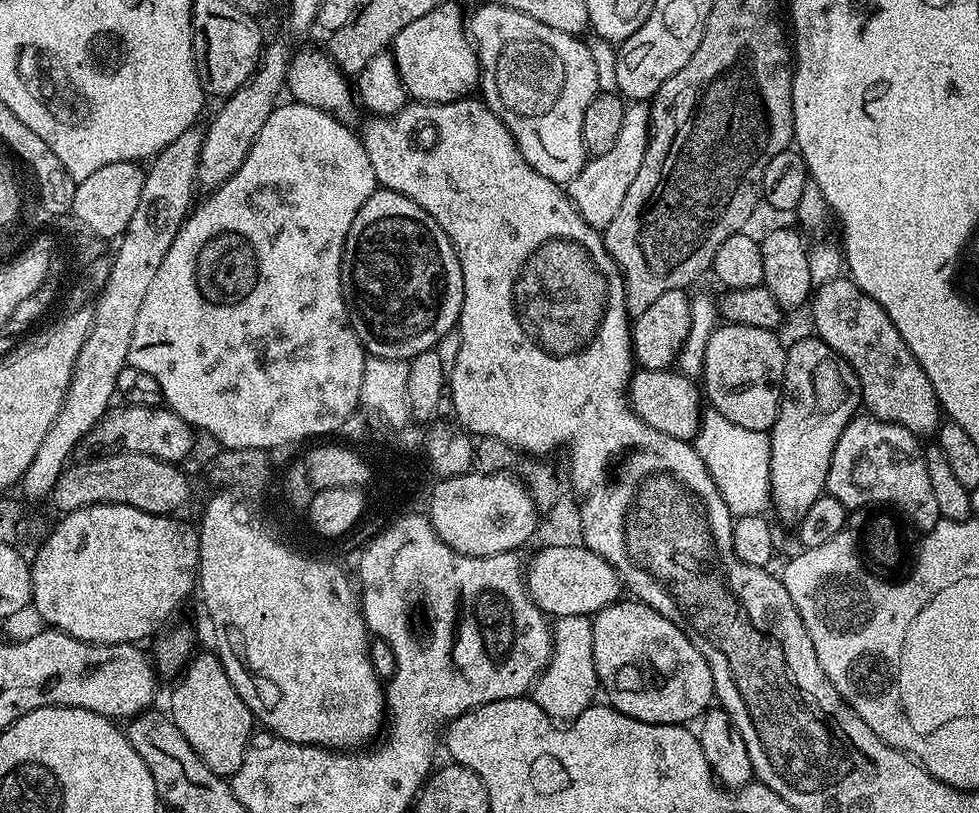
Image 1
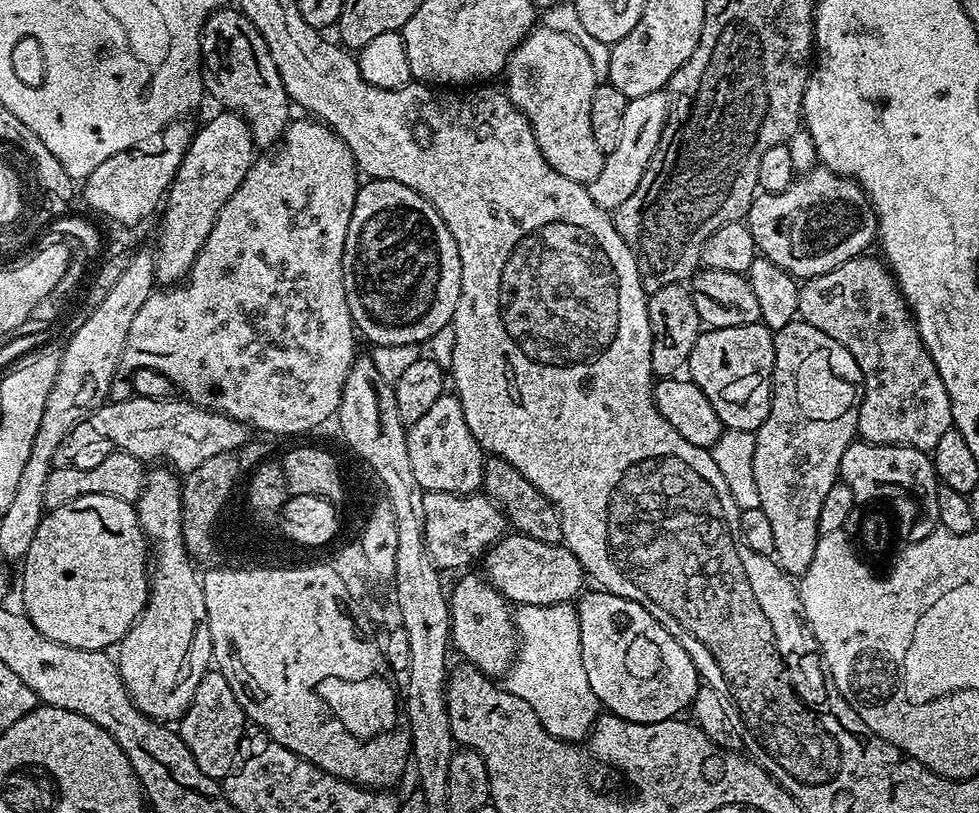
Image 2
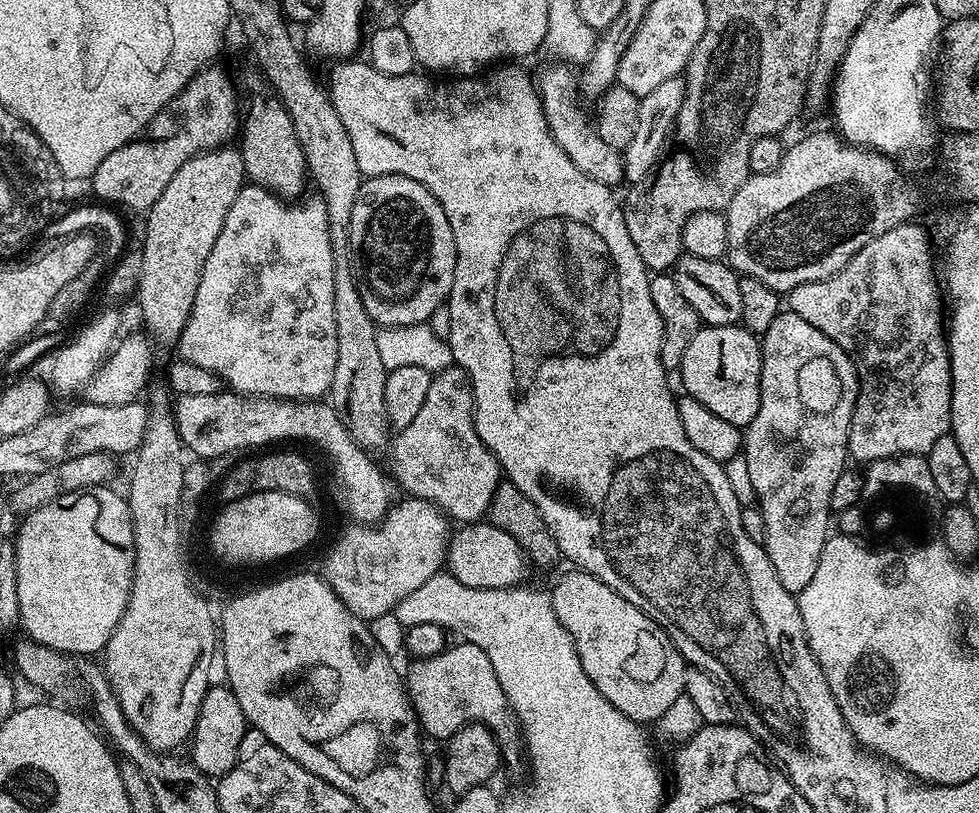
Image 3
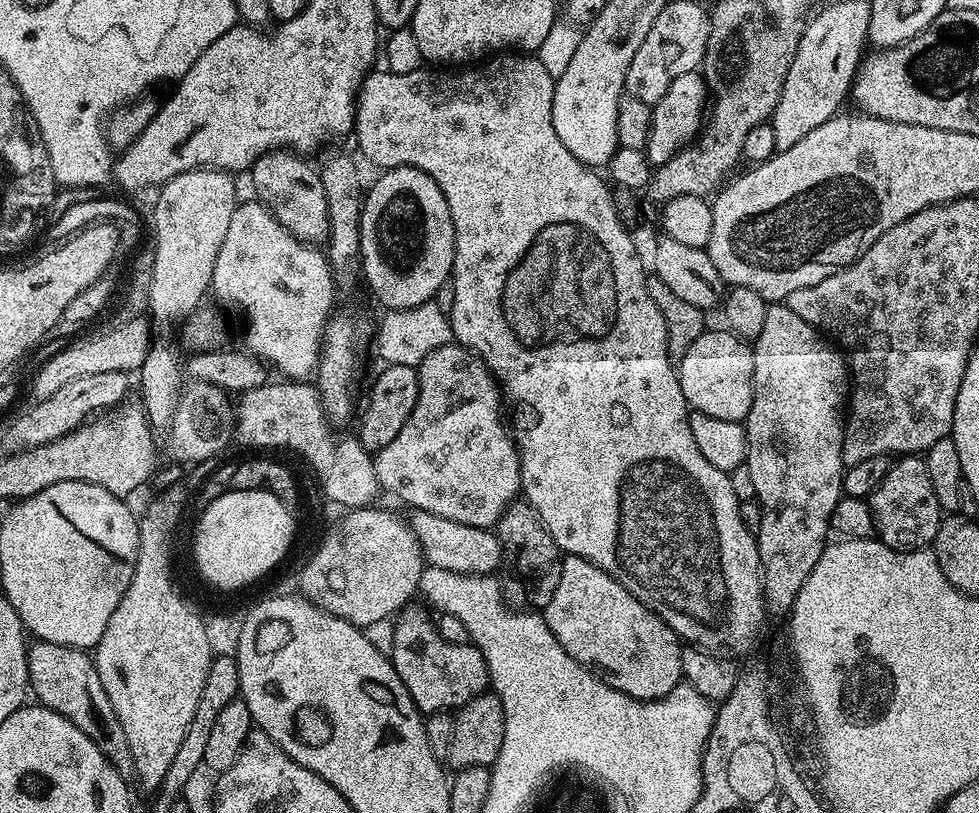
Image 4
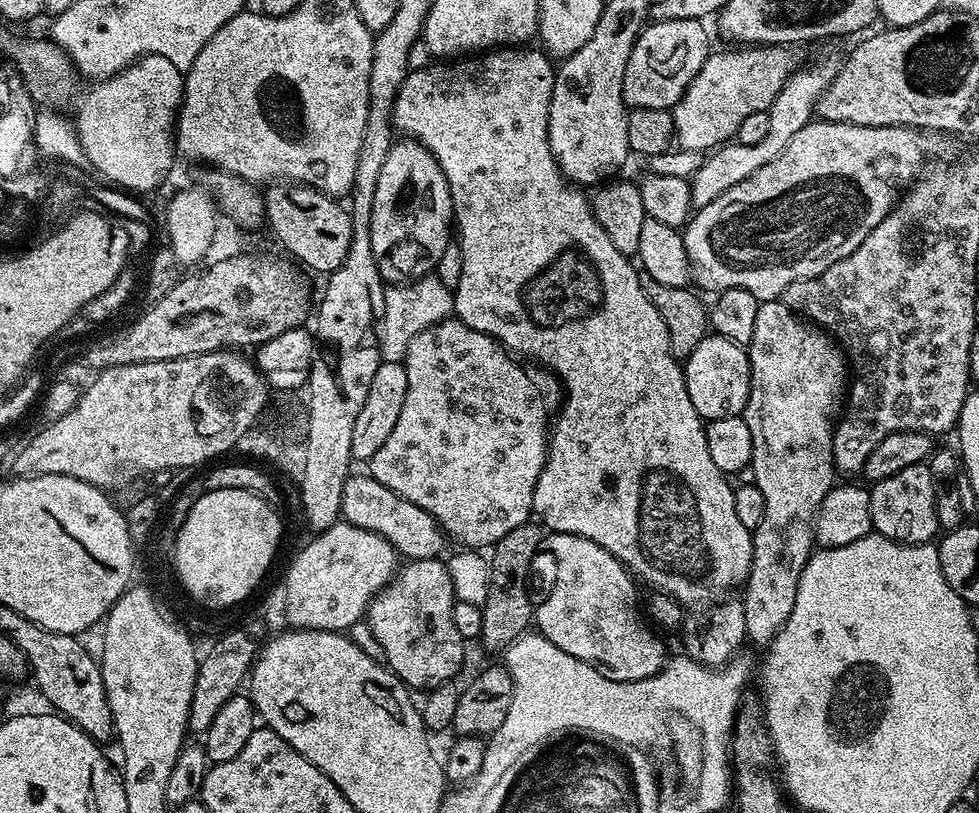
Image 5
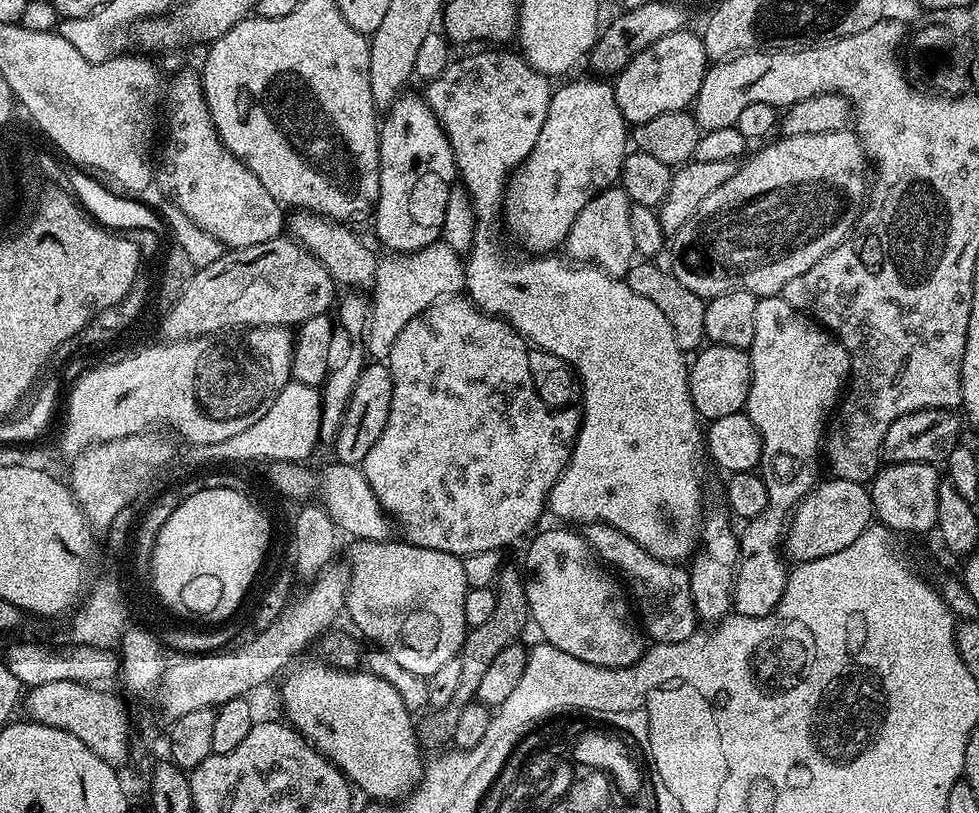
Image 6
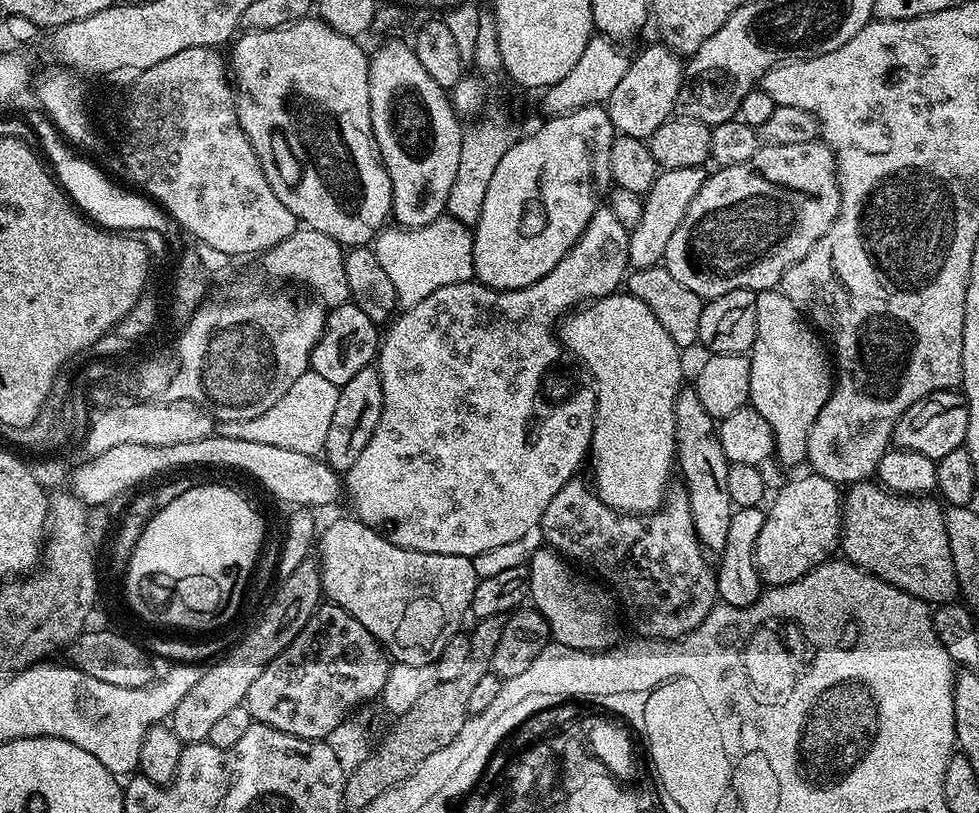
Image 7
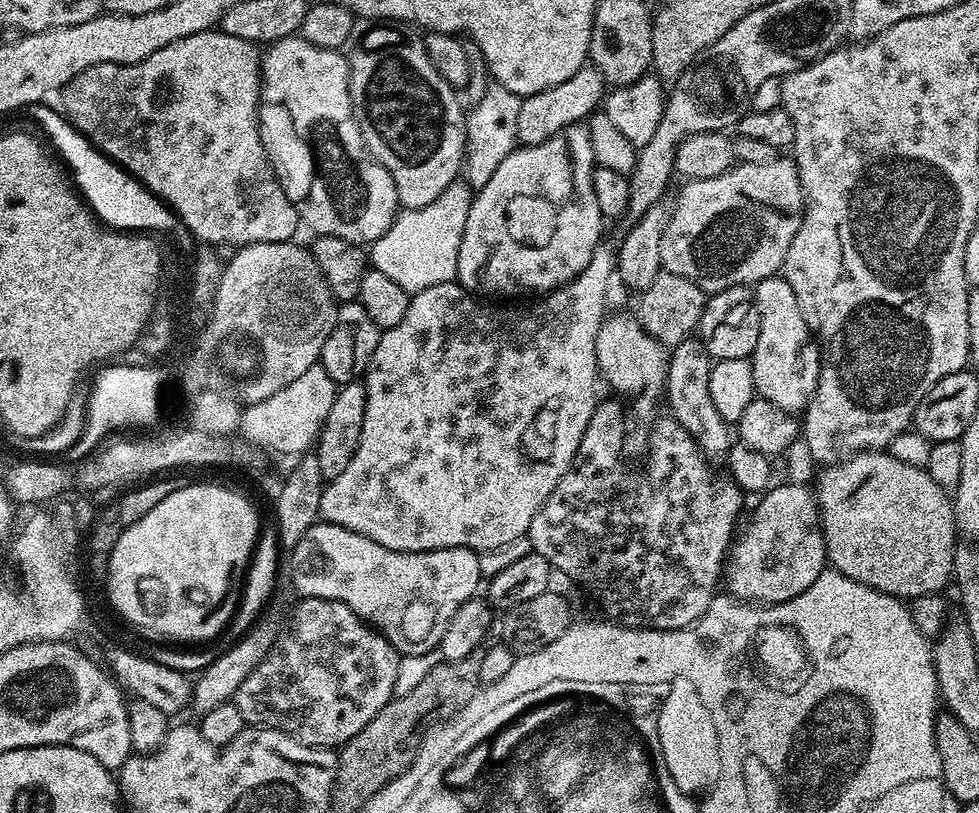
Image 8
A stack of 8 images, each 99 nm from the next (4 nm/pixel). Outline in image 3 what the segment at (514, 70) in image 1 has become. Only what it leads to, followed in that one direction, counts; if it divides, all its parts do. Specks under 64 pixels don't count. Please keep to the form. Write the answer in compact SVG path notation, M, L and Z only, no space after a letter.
M556 67L560 68L552 68L549 72L538 76L540 101L546 114L548 131L558 142L558 146L562 146L562 150L566 150L566 158L570 158L570 162L574 162L574 166L578 166L578 170L582 170L582 174L603 184L616 186L616 183L624 180L624 162L621 153L615 148L606 146L606 142L602 142L602 138L598 138L595 127L589 121L587 124L580 117L580 112L576 109L577 77L573 73L571 76L567 72L567 70L569 71L567 67Z

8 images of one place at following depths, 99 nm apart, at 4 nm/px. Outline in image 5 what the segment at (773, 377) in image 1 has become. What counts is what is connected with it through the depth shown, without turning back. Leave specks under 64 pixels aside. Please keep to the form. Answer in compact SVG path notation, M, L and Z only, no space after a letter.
M715 334L706 335L698 346L694 346L682 367L690 402L694 402L694 410L698 410L701 420L707 422L743 413L752 385L752 367L745 345L735 344L730 342L730 338Z

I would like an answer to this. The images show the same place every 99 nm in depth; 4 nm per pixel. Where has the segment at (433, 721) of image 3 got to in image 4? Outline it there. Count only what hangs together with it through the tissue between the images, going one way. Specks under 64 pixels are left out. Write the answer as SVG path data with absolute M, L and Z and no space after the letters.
M405 607L394 620L394 650L390 657L394 670L398 678L402 678L402 686L406 686L410 698L422 714L459 710L463 704L470 702L475 696L481 696L489 687L488 667L484 655L471 642L461 645L446 642L446 638L438 635L435 623L431 619L428 621L429 609L412 607Z

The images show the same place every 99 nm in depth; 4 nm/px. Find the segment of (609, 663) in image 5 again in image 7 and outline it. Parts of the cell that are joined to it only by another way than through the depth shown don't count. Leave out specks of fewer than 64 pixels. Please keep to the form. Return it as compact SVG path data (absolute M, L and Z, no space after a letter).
M547 546L537 547L526 567L531 607L546 618L551 639L555 643L583 652L602 652L621 639L620 628L616 625L618 604L607 587L599 583L591 584L586 577L579 576L576 573L579 571L569 561Z

